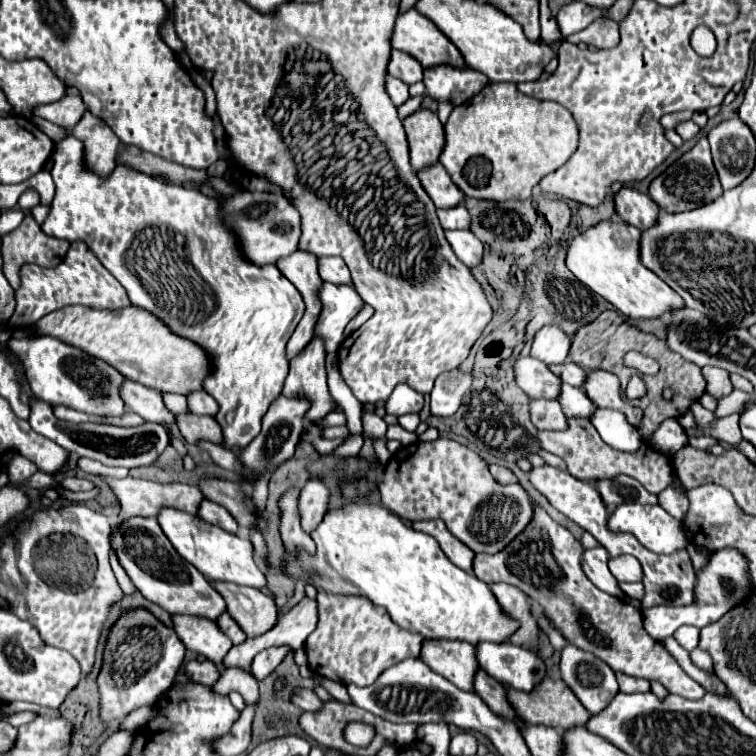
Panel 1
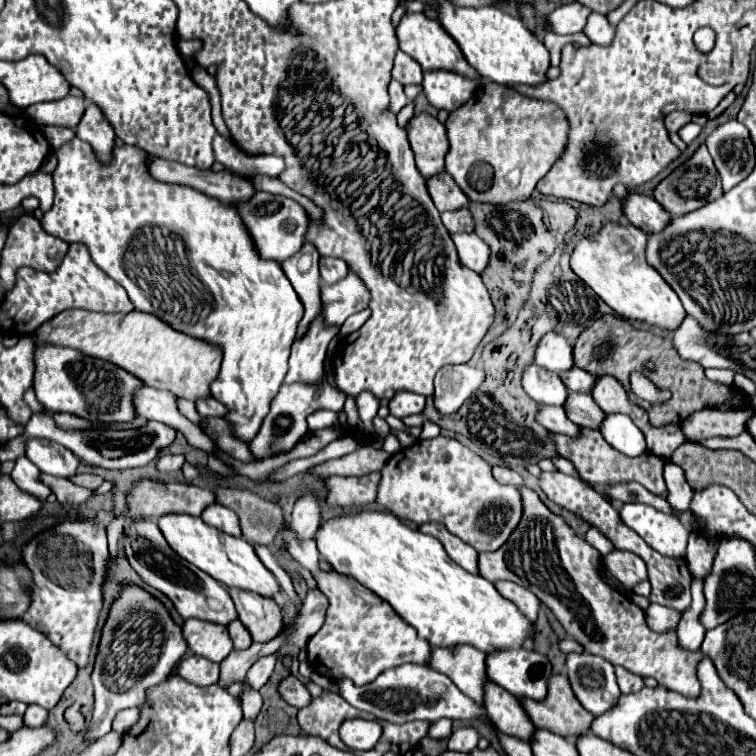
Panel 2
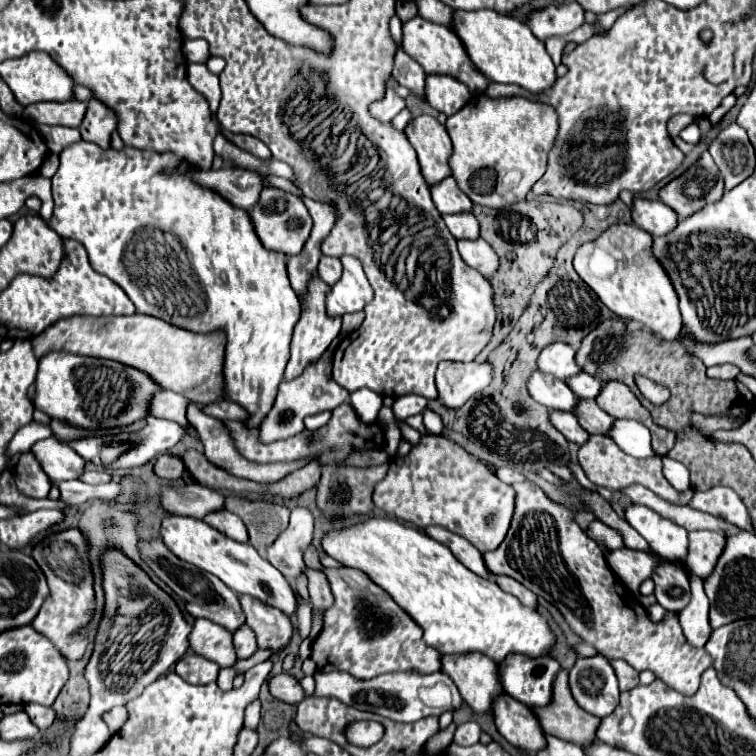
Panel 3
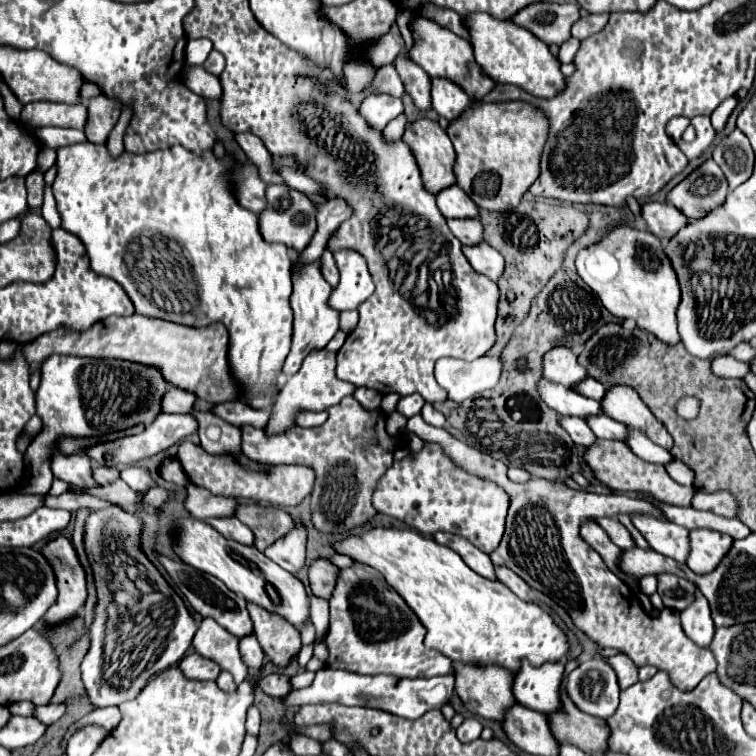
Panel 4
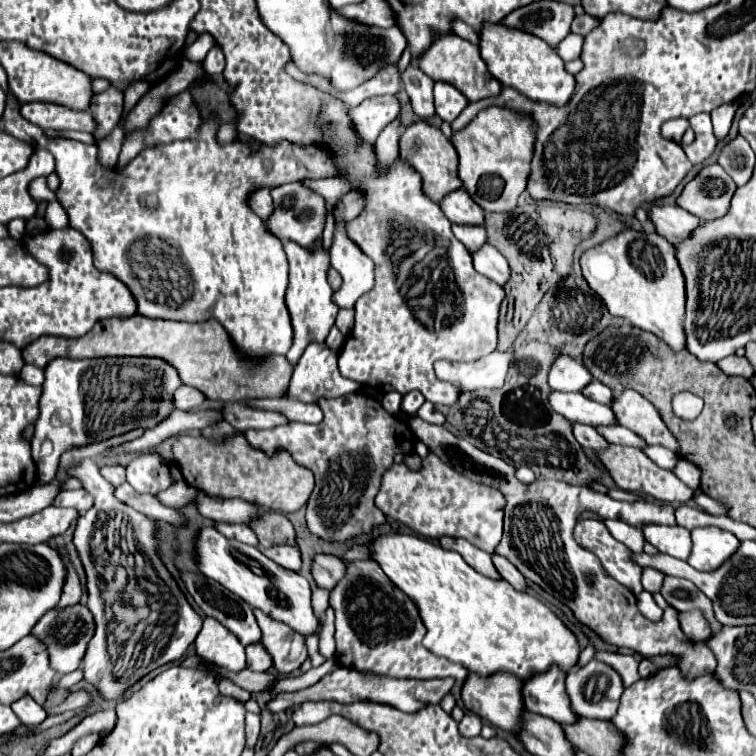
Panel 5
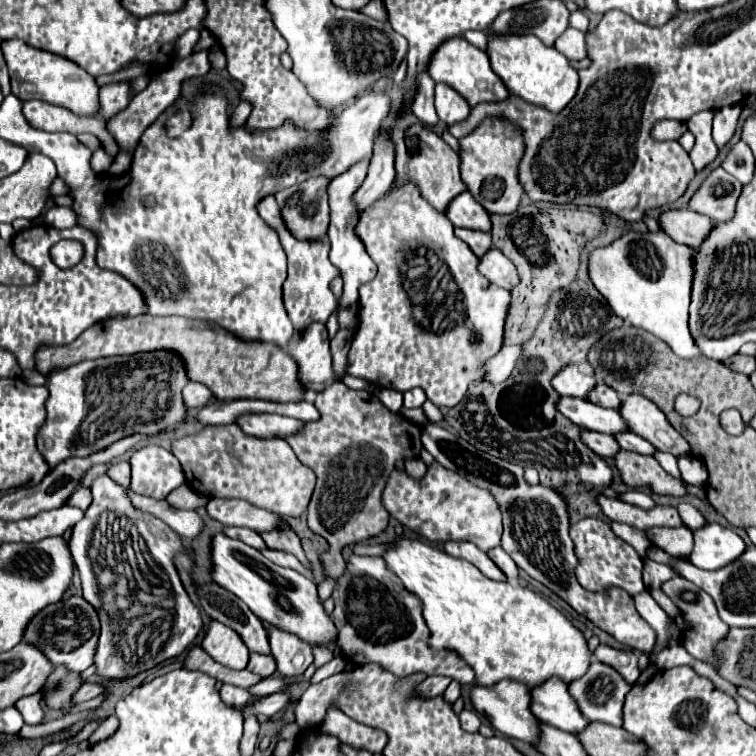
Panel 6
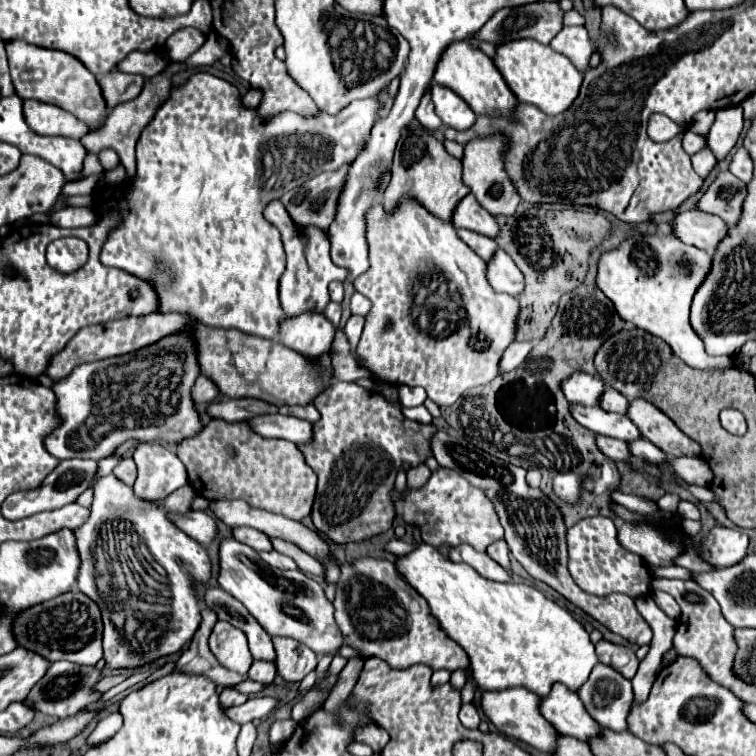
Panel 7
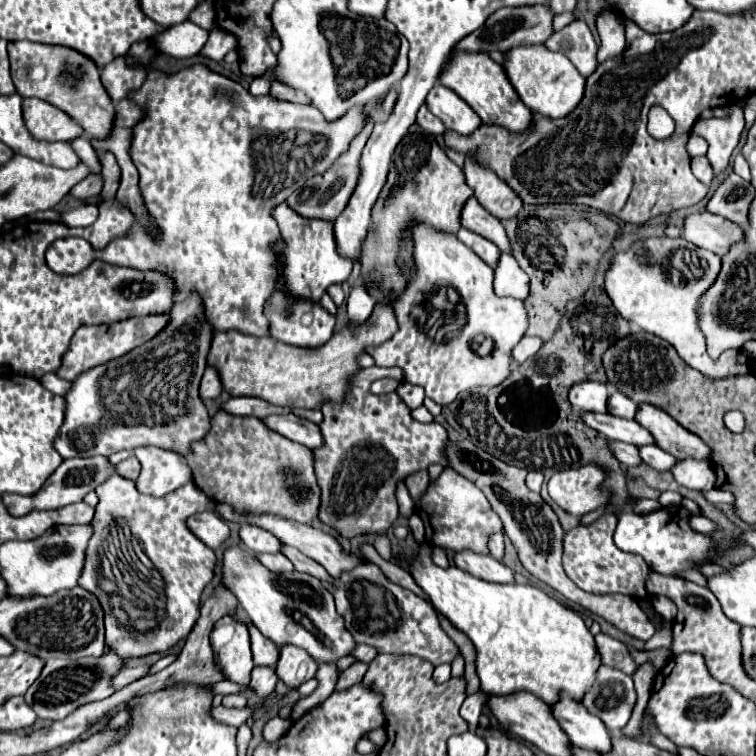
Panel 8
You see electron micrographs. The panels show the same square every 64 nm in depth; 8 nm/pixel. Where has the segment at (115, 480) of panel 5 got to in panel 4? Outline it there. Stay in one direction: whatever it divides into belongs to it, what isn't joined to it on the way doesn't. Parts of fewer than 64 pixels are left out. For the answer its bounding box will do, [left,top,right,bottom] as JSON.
[92,466,118,484]

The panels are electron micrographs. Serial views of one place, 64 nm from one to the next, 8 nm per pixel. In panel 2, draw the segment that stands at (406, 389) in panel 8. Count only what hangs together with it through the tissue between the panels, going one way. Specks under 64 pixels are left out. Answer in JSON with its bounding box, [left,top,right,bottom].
[388,390,424,418]

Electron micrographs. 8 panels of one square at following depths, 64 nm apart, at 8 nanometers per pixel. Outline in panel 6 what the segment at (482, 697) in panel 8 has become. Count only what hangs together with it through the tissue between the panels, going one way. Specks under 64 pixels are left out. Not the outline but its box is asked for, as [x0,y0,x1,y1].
[460,708,480,732]

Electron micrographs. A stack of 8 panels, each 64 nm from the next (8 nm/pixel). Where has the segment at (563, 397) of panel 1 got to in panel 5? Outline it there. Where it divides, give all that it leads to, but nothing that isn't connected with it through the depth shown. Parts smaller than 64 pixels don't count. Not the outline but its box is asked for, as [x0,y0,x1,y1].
[596,424,646,448]

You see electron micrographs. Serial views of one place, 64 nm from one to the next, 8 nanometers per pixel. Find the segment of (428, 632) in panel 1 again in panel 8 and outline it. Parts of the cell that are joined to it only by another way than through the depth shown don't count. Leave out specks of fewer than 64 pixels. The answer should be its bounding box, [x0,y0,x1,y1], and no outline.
[408,544,600,704]

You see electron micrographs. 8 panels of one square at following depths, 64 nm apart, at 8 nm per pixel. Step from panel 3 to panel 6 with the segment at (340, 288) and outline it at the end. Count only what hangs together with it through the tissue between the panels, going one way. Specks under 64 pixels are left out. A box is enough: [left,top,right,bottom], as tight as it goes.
[328,160,376,308]

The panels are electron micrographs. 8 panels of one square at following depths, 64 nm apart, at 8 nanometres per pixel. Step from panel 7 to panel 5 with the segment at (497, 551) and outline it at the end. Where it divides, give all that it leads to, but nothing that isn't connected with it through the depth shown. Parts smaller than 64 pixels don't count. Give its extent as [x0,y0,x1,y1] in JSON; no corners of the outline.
[492,554,526,592]

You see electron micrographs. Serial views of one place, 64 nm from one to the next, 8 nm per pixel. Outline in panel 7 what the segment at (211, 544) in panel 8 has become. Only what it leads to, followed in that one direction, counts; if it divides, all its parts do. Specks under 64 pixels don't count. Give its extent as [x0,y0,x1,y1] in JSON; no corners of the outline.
[168,512,216,546]

